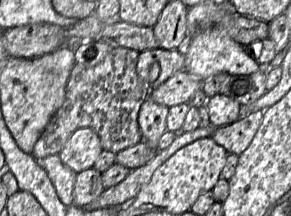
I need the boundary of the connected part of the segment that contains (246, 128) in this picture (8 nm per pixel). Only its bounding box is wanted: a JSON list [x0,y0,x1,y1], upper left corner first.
[210,111,264,155]

